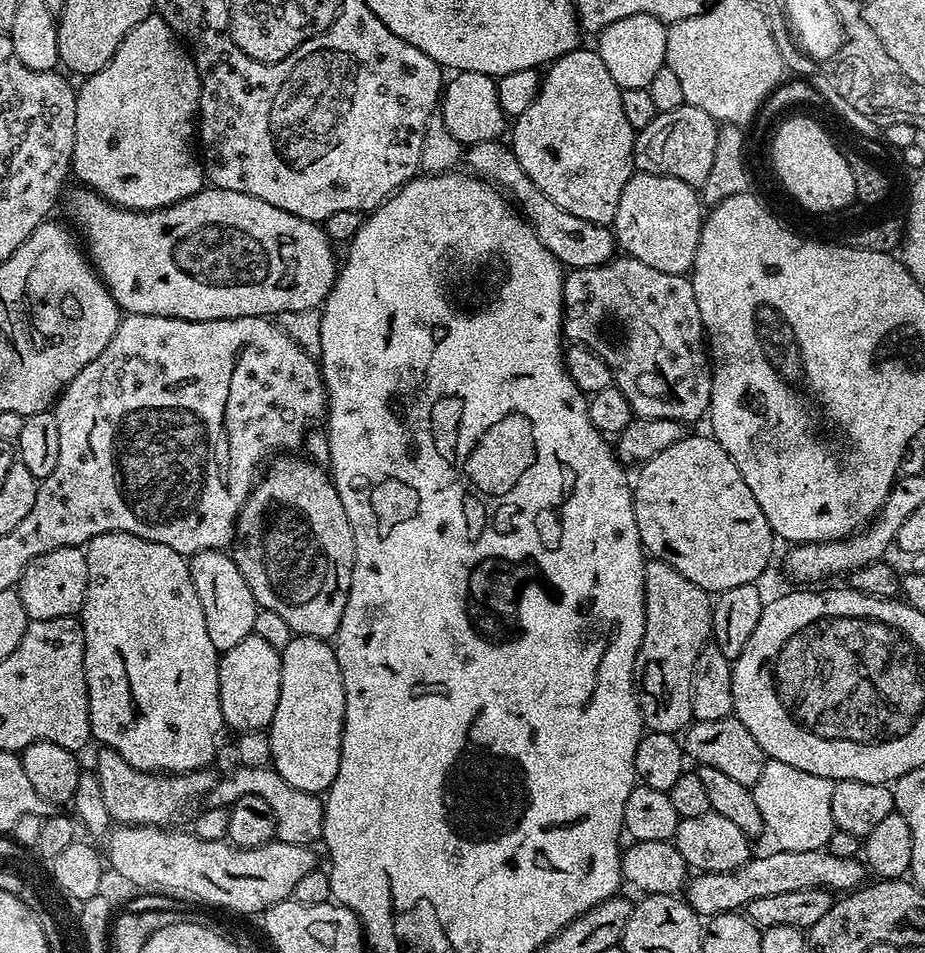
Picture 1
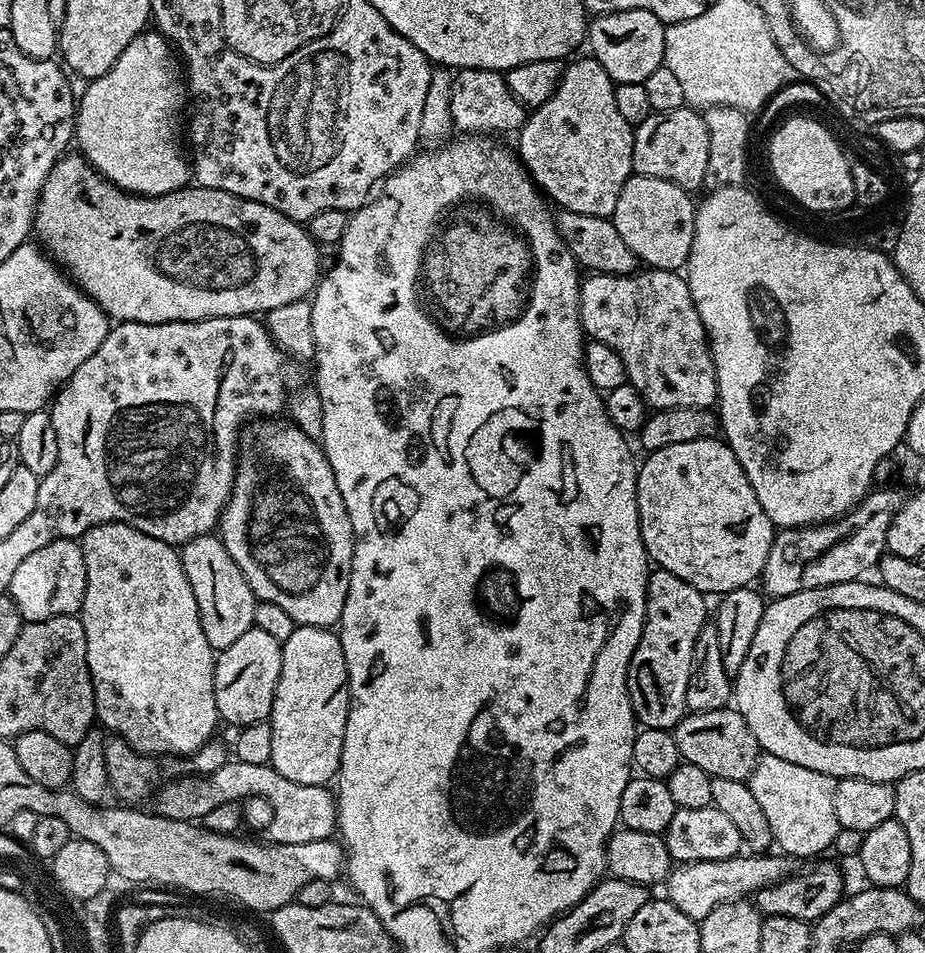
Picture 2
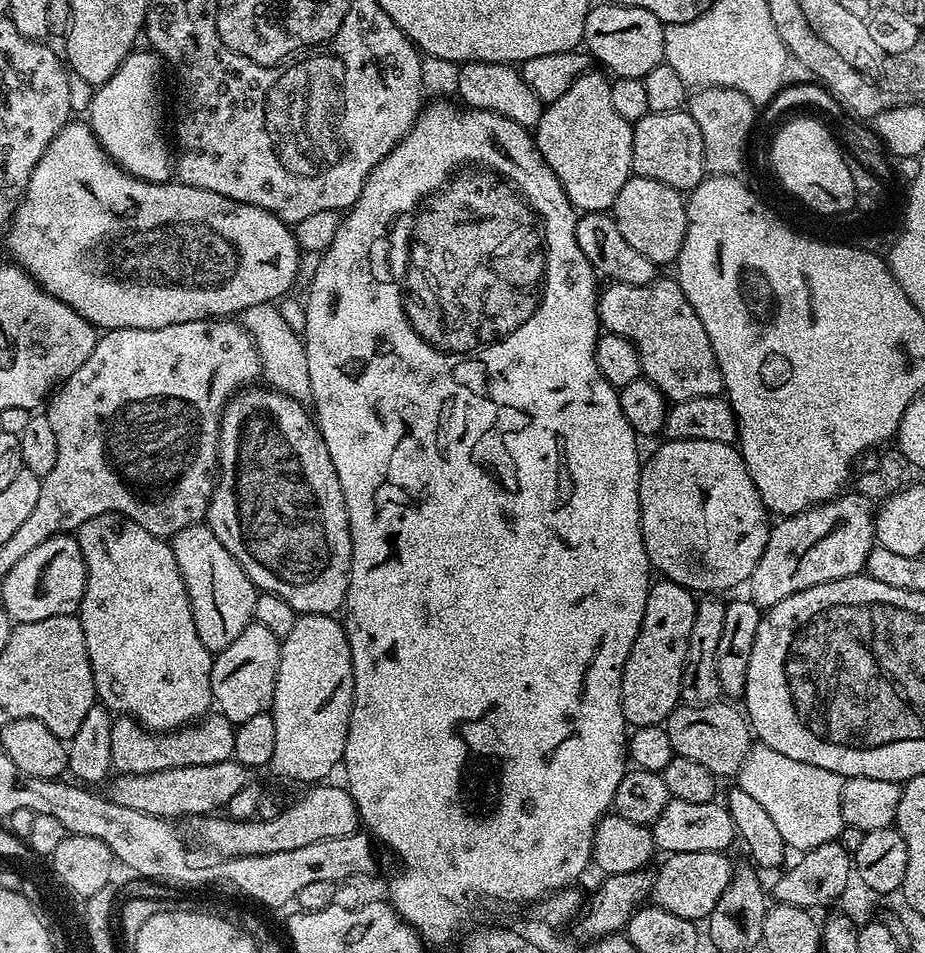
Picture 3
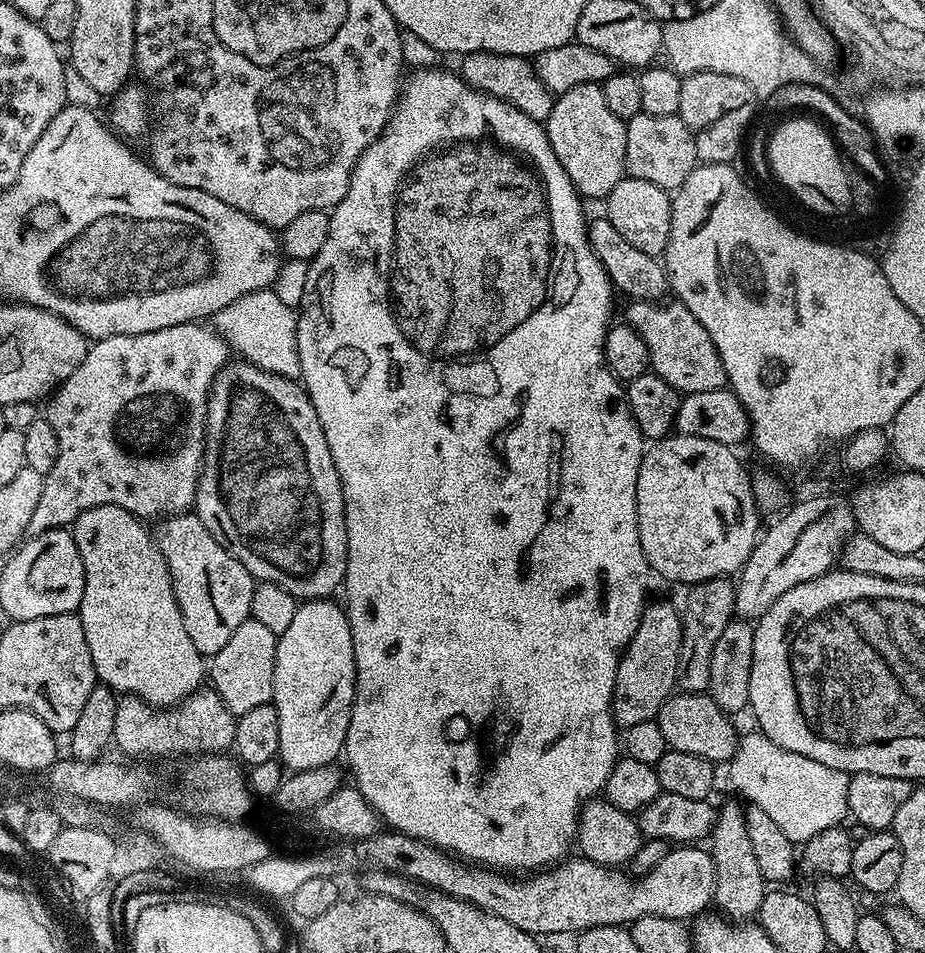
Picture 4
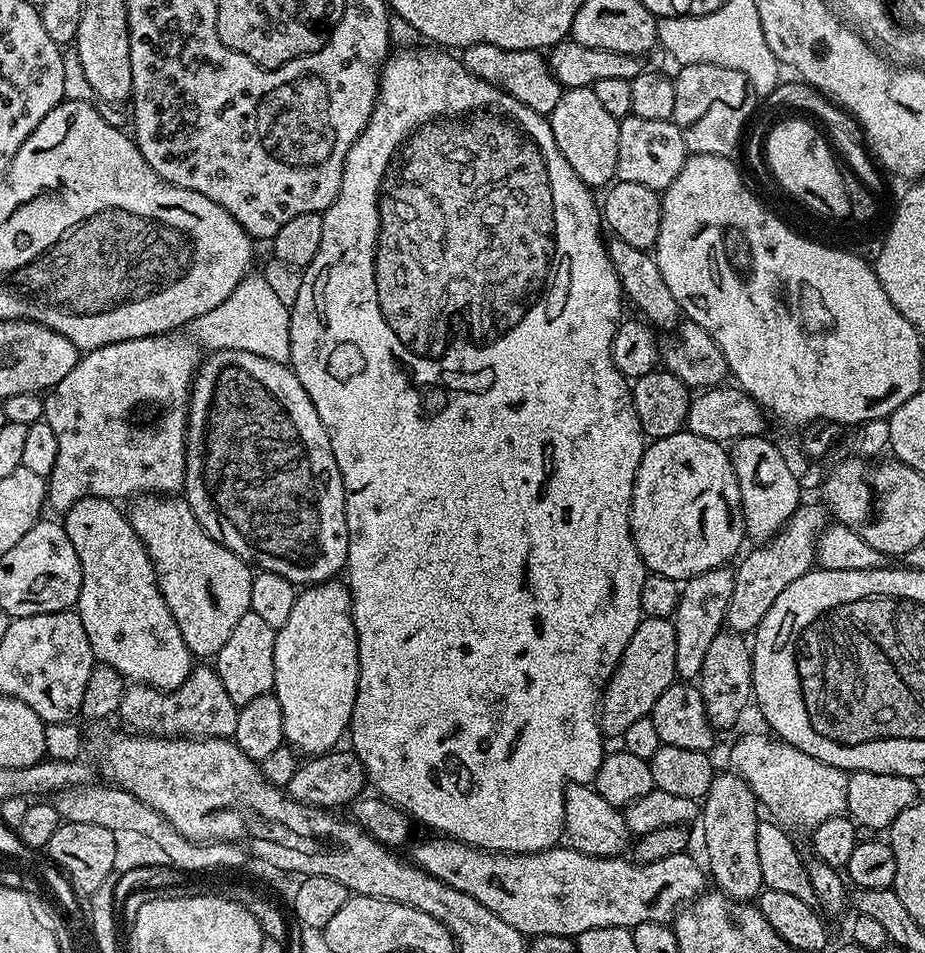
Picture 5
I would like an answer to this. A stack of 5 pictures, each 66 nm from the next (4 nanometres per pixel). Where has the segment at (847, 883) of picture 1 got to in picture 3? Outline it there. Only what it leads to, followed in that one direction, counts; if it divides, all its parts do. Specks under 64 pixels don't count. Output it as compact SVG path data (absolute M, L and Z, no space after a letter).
M699 852L698 854L671 853L668 860L655 873L651 899L655 907L666 910L670 914L678 914L678 918L686 918L693 922L707 921L714 910L718 898L726 890L734 871L734 864L722 852Z

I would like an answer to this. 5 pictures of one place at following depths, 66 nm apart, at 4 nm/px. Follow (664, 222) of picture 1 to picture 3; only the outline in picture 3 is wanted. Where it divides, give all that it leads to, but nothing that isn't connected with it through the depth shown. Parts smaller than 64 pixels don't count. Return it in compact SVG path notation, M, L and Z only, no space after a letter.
M633 174L629 176L626 186L618 190L610 215L616 221L618 230L622 230L622 238L626 238L634 250L646 254L646 258L658 266L675 265L688 225L685 197L676 189Z

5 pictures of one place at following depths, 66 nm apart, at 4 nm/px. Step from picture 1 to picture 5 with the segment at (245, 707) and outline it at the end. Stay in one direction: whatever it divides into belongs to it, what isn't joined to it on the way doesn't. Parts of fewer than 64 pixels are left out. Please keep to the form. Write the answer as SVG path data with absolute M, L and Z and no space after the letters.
M249 610L234 628L234 634L230 636L226 646L214 657L214 667L222 686L226 688L226 694L233 703L243 706L254 702L254 698L269 695L274 689L274 642L276 632L258 614Z

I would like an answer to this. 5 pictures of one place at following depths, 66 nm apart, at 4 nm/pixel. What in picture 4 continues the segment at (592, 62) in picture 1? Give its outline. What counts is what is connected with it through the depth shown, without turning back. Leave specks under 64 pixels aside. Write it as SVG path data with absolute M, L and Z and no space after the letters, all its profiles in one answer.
M586 82L569 92L555 97L552 113L546 121L548 141L570 182L581 197L592 200L607 198L610 190L625 179L626 124L610 114L603 87Z

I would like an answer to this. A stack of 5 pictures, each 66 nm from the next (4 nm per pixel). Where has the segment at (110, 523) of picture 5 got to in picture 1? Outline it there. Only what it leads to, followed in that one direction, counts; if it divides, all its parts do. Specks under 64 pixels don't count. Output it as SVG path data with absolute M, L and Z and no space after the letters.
M107 532L88 541L84 557L88 567L88 585L84 611L79 613L78 619L84 627L84 673L90 702L92 740L98 742L97 745L112 748L122 754L122 758L126 758L130 766L143 772L183 774L209 767L216 756L216 739L219 738L220 731L225 731L226 725L220 705L218 653L214 642L210 642L210 630L206 630L206 614L202 610L202 602L198 602L198 590L194 590L189 561L182 554L170 550L170 546L162 546L162 542L150 542L146 538L138 538L125 532Z

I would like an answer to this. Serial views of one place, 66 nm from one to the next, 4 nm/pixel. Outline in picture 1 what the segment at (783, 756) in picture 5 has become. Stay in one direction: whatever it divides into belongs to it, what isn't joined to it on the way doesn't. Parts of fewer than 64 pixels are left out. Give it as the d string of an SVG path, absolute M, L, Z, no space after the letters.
M768 760L758 774L758 782L751 785L754 802L762 813L767 835L776 839L780 850L818 850L827 845L834 833L830 798L834 794L833 781L818 774L806 774L798 766L786 766L786 762Z

